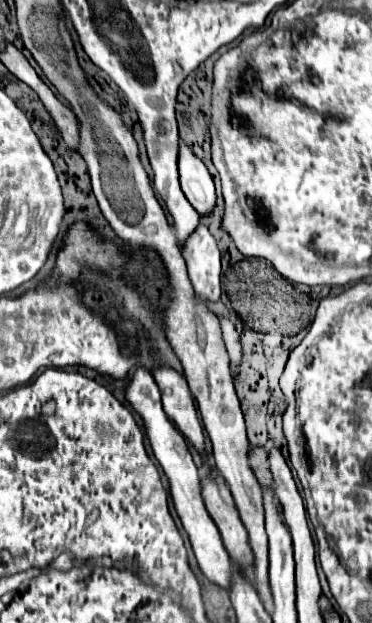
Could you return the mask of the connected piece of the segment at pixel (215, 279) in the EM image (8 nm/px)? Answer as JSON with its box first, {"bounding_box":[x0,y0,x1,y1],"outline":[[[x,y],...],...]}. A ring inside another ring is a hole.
{"bounding_box":[179,224,221,302],"outline":[[[199,224],[193,236],[179,242],[179,248],[197,296],[217,302],[221,296],[221,254],[207,226]]]}

